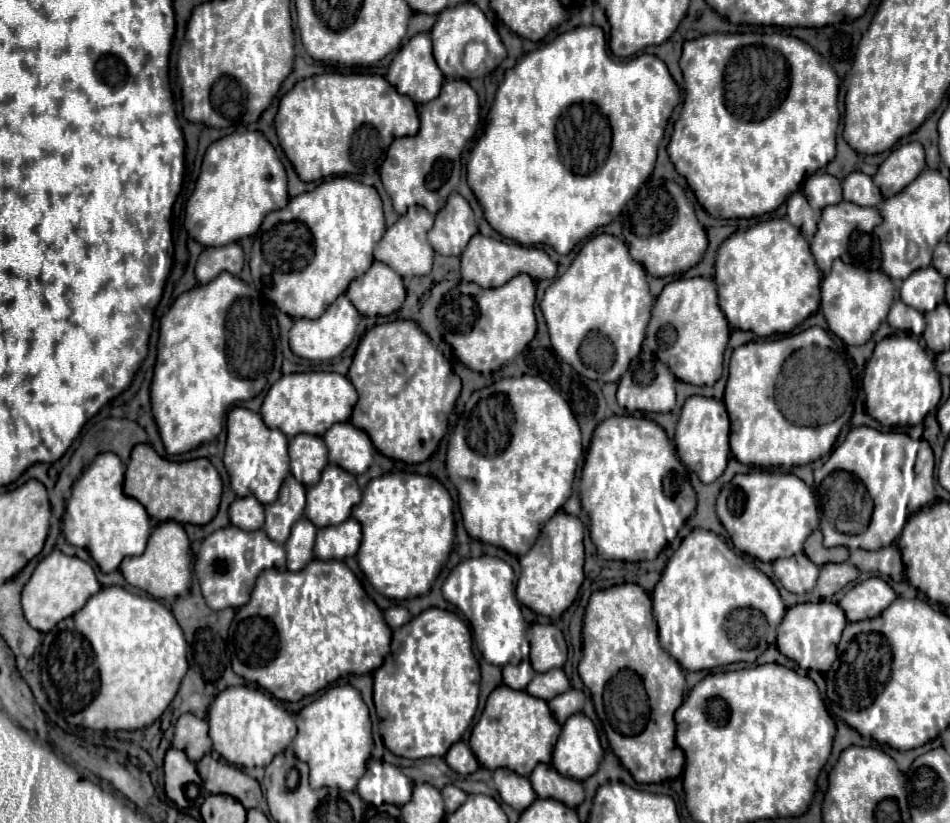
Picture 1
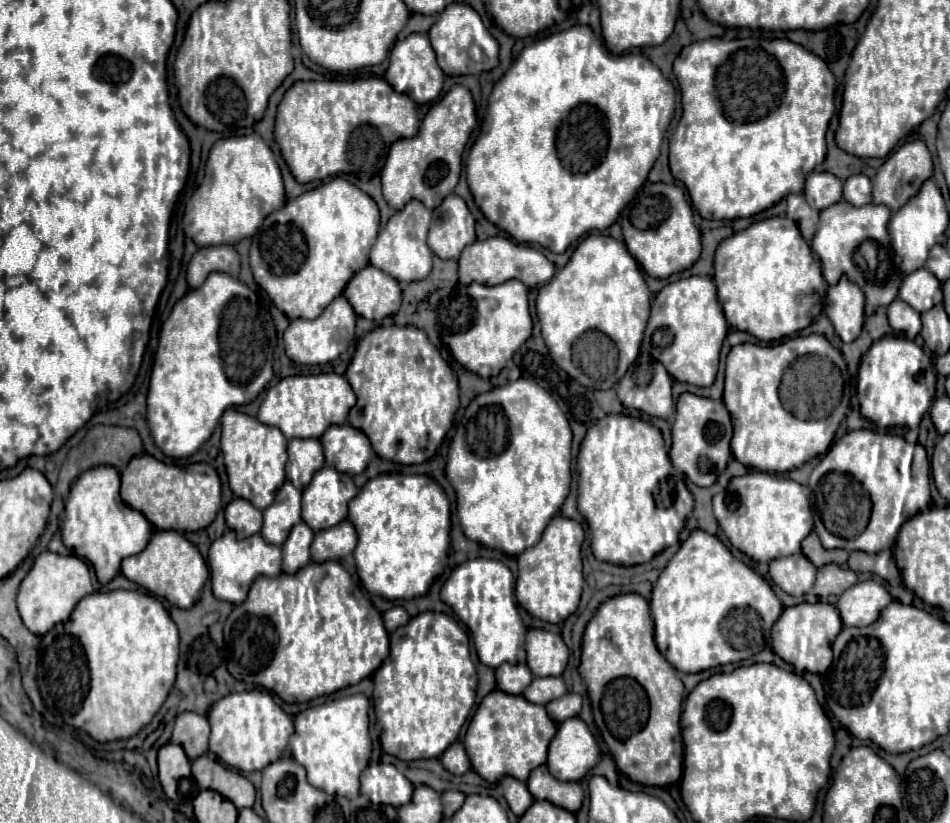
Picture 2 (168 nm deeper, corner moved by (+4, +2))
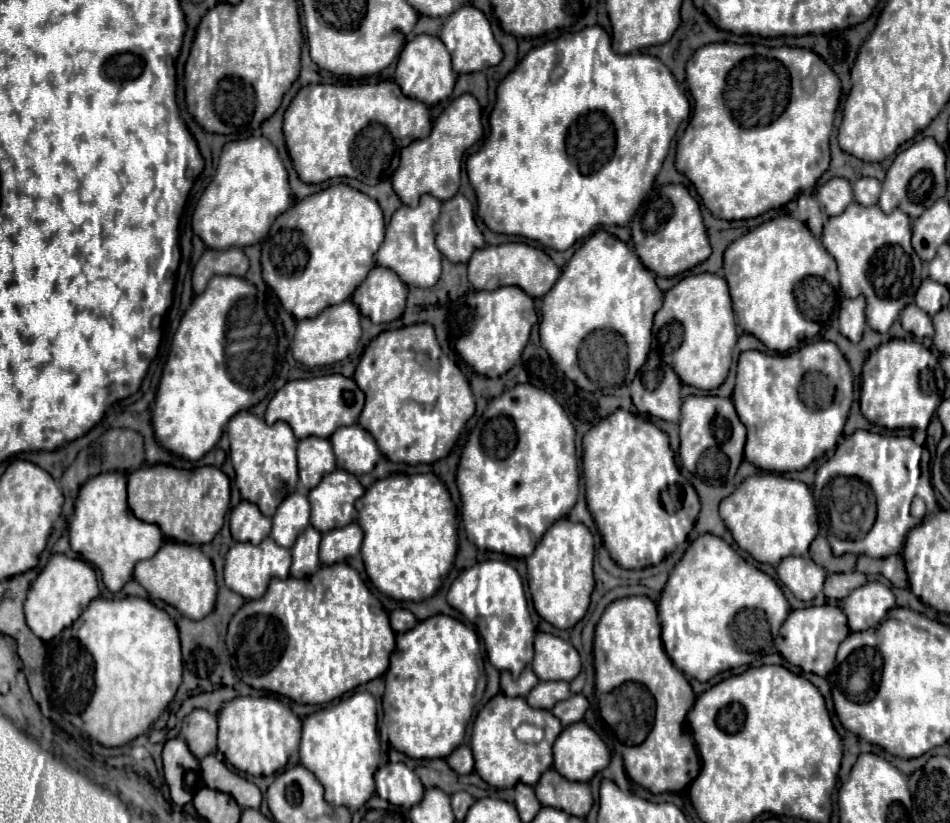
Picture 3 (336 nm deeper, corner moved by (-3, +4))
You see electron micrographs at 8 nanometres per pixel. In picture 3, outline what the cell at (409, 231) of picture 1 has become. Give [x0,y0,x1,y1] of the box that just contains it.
[374,196,442,288]

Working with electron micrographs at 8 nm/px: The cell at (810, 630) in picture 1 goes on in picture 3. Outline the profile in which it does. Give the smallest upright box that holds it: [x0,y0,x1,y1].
[774,604,850,676]

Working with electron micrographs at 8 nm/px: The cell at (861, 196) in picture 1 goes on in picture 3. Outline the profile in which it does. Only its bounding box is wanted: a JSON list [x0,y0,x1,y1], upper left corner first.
[854,178,880,206]

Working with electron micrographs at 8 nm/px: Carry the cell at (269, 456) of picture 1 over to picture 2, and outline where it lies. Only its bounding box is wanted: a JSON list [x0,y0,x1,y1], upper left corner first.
[221,408,287,510]

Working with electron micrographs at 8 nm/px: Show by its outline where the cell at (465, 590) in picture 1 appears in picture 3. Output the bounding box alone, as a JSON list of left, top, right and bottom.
[446,560,536,676]

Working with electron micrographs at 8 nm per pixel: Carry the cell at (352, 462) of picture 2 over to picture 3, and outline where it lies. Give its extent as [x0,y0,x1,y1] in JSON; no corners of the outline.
[330,424,380,476]

